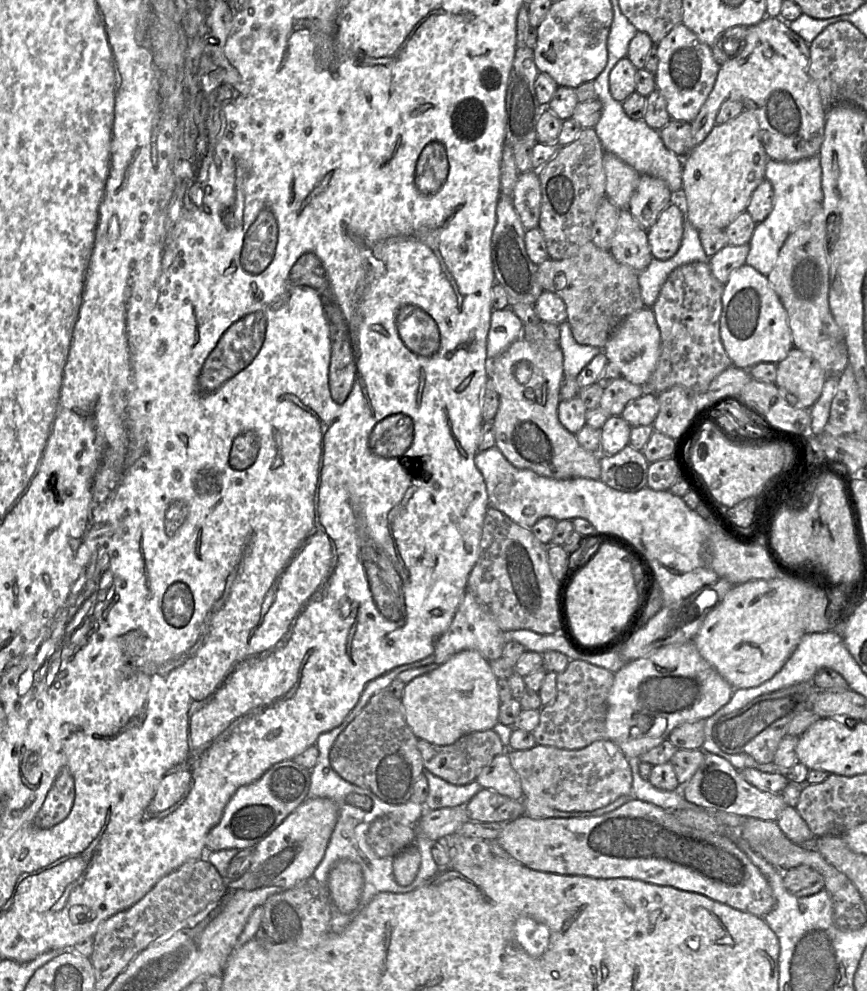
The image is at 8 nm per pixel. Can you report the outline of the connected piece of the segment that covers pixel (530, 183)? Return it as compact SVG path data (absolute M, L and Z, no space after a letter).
M537 172L520 173L512 195L513 206L526 230L539 224L541 188Z

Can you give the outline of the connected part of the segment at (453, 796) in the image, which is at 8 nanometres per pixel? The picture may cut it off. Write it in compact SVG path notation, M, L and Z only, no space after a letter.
M426 769L423 773L429 786L425 809L435 810L466 805L482 789L476 780L466 785L454 785L435 776Z

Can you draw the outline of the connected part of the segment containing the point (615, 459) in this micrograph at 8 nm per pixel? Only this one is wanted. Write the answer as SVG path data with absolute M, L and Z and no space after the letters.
M630 444L615 455L600 454L600 480L623 492L637 492L647 486L649 462Z

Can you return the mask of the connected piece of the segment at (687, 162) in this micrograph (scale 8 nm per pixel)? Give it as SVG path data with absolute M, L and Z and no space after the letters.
M743 110L737 117L716 124L709 135L683 159L682 180L687 199L687 220L697 229L725 229L739 214L746 211L754 190L765 179L769 157L761 140L757 117L752 111Z

